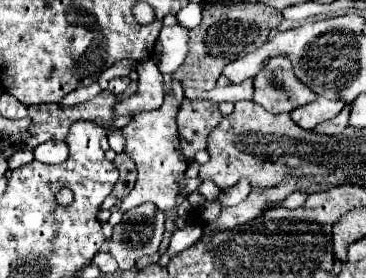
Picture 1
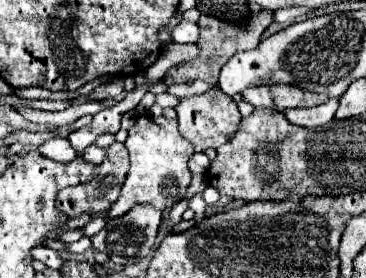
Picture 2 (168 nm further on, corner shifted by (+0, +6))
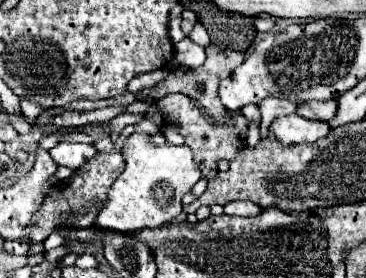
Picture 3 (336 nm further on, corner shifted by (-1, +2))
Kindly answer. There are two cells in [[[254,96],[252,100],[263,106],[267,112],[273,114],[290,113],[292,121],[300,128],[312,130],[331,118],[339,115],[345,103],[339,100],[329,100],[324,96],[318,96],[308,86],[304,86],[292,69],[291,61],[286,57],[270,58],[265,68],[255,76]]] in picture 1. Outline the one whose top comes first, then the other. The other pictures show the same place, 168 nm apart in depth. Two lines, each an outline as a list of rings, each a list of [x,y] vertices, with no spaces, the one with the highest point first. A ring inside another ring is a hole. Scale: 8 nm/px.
[[[286,57],[270,58],[255,76],[252,100],[273,114],[291,113],[317,99],[318,94],[304,86]]]
[[[318,96],[314,102],[300,106],[295,111],[291,111],[290,116],[296,126],[312,130],[331,118],[339,115],[345,107],[345,103],[339,100],[329,100],[324,96]]]

